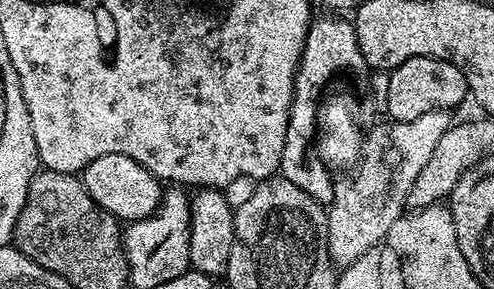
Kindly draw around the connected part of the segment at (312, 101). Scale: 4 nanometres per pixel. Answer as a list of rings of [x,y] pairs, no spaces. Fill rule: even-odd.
[[[322,19],[315,20],[309,29],[301,63],[298,65],[294,81],[294,99],[290,104],[289,128],[285,132],[284,151],[281,152],[279,174],[288,178],[288,167],[300,169],[304,173],[309,153],[316,138],[319,107],[326,95],[326,88],[332,77],[338,73],[348,73],[362,89],[369,86],[370,68],[360,51],[358,36],[349,20]]]

